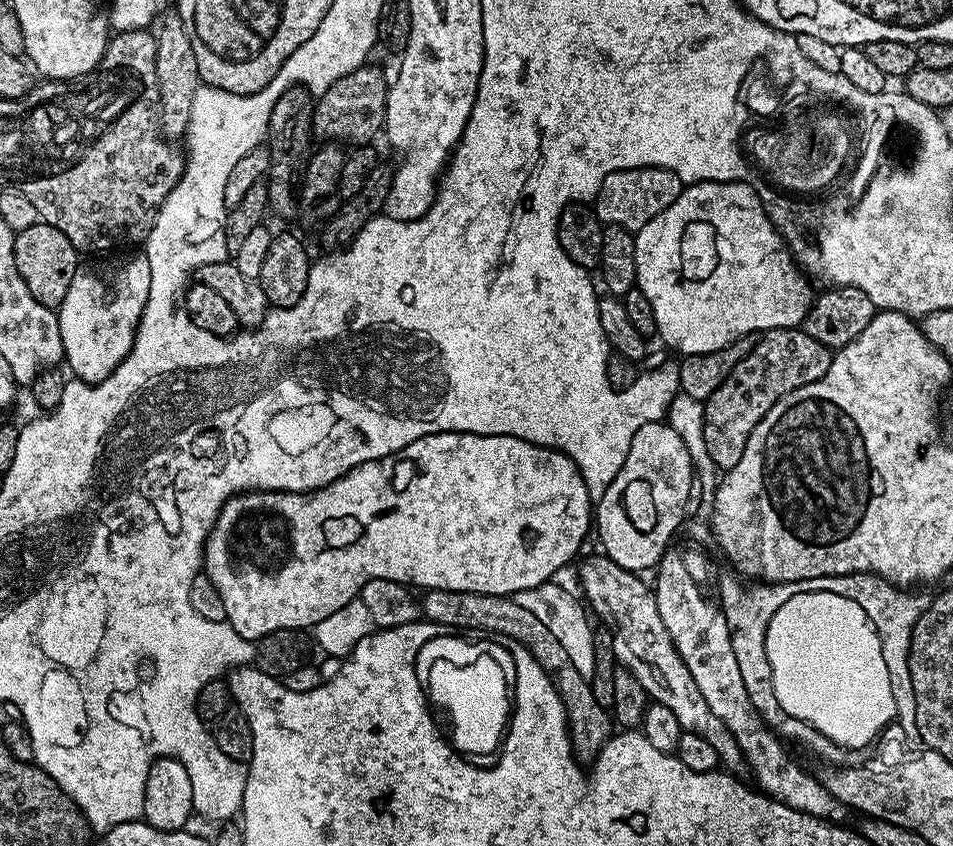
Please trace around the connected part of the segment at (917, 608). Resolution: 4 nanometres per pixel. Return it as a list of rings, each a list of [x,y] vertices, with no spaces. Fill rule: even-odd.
[[[867,571],[845,576],[818,576],[815,585],[819,591],[847,591],[849,595],[859,600],[867,609],[867,616],[871,620],[873,633],[880,640],[880,648],[884,648],[884,658],[890,670],[892,688],[890,688],[894,714],[903,735],[907,738],[917,737],[917,714],[912,693],[912,679],[908,669],[908,651],[912,645],[912,628],[924,612],[926,600],[920,596],[911,596],[911,591],[901,590],[895,583],[889,583],[877,575]],[[850,587],[850,589],[848,589]]]

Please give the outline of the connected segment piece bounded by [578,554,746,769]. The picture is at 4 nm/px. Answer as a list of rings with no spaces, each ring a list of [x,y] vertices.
[[[607,554],[592,556],[581,568],[578,568],[578,581],[582,587],[582,596],[588,599],[588,604],[597,612],[601,621],[607,622],[615,631],[619,643],[636,660],[641,660],[648,668],[656,671],[658,679],[664,683],[664,693],[658,696],[659,703],[670,706],[674,716],[678,718],[681,728],[686,732],[702,734],[714,750],[718,750],[721,761],[729,769],[745,763],[744,754],[740,750],[739,742],[732,736],[723,720],[707,705],[706,698],[698,688],[698,682],[691,677],[686,662],[679,656],[662,617],[656,605],[653,589],[643,584],[637,573],[618,566]]]

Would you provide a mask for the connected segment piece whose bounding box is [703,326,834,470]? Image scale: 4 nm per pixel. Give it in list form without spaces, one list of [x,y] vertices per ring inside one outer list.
[[[791,326],[788,328],[772,328],[759,337],[760,340],[751,349],[745,351],[744,357],[728,371],[727,376],[707,400],[703,401],[704,405],[704,430],[706,450],[709,451],[710,458],[716,464],[717,469],[727,470],[733,468],[742,458],[742,450],[758,422],[786,394],[806,386],[810,382],[818,382],[826,370],[830,370],[833,349],[827,348],[822,342],[818,342],[814,336],[800,326]]]

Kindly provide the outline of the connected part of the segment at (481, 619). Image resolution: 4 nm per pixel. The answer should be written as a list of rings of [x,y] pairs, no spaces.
[[[428,590],[422,596],[422,612],[427,619],[433,620],[438,626],[456,624],[460,630],[476,630],[479,624],[513,624],[516,628],[532,627],[532,632],[540,641],[531,645],[530,651],[536,655],[540,665],[554,677],[554,683],[561,691],[564,699],[564,709],[568,711],[570,721],[570,735],[573,745],[584,752],[595,753],[610,735],[608,729],[609,713],[595,701],[591,683],[574,670],[570,658],[566,658],[566,650],[558,643],[558,638],[549,636],[541,624],[534,623],[532,615],[522,606],[516,604],[515,599],[506,596],[489,596],[478,592],[447,592],[446,590]]]

